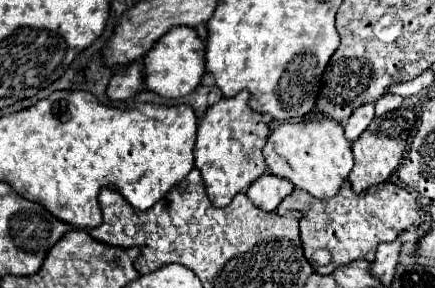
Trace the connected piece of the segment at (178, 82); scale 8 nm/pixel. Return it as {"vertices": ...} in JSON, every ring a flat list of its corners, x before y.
{"vertices":[[173,27,143,57,143,75,149,91,175,99,191,93,205,73,205,45,191,27]]}

